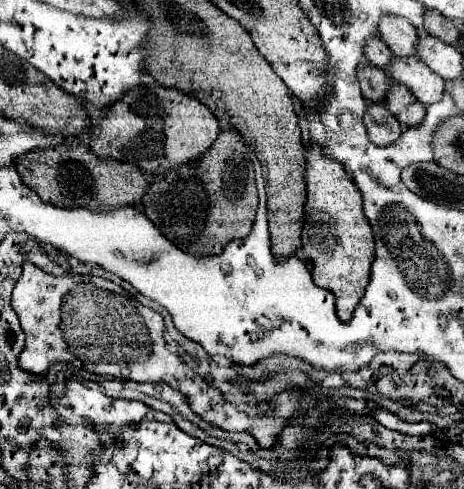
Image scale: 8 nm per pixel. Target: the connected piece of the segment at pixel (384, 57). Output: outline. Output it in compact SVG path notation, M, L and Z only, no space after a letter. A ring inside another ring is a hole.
M371 37L365 45L365 57L369 59L371 65L375 65L379 69L387 69L387 65L393 61L395 55L379 37Z

